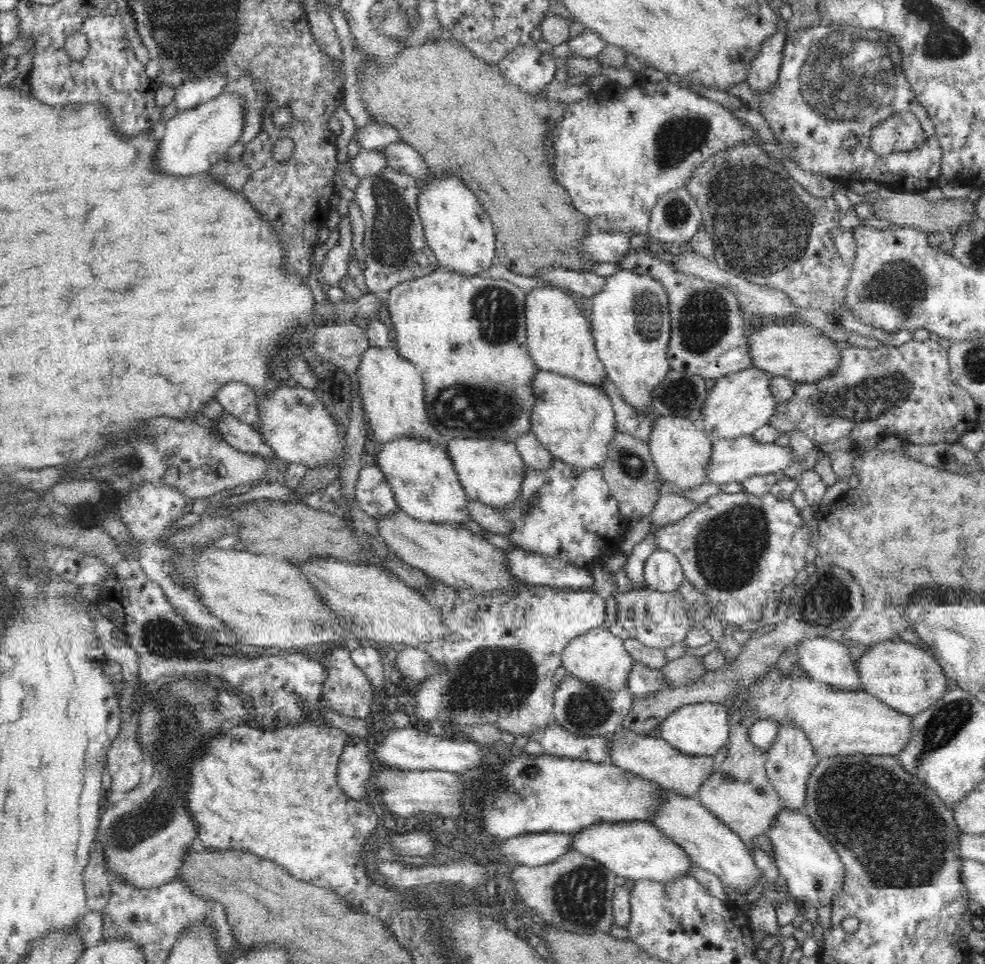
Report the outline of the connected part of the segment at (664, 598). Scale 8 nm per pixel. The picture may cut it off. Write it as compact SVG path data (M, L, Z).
M640 588L614 595L616 600L616 624L629 632L629 636L649 648L660 648L662 651L685 640L691 629L691 618L687 615L687 606L678 590L660 592Z

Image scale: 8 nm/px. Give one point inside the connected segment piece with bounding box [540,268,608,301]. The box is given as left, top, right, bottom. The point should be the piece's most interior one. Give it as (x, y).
(586, 284)

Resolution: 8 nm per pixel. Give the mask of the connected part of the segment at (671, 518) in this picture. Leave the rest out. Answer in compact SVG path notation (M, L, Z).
M676 490L670 491L660 497L650 517L654 523L663 527L668 523L675 523L677 520L684 518L698 506L698 502L688 499L683 493Z

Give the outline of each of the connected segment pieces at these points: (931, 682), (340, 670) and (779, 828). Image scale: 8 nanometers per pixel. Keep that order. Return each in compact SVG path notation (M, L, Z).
M886 641L868 648L856 661L866 692L880 697L897 712L916 716L935 704L946 694L946 680L942 666L934 656L922 648L903 641Z
M336 647L319 659L329 669L322 696L342 716L356 719L372 714L372 689L367 675L353 662L351 652Z
M784 809L776 816L774 828L767 837L772 842L779 875L786 879L792 899L817 909L822 906L832 907L836 896L844 890L846 867L832 843L814 828L809 816Z

